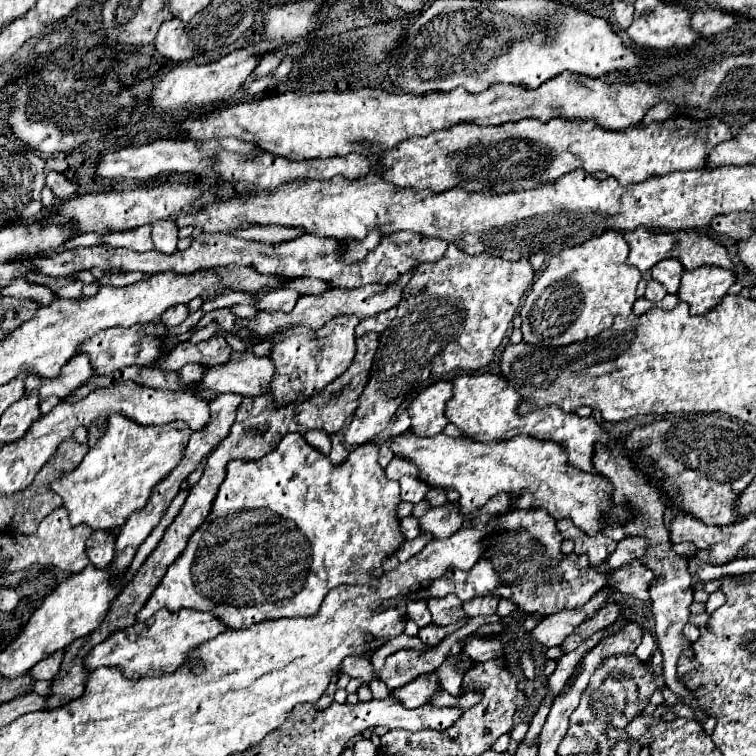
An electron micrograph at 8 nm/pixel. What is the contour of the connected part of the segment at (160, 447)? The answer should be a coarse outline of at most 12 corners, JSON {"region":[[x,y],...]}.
{"region":[[111,413],[51,489],[71,525],[123,527],[181,463],[183,423]]}

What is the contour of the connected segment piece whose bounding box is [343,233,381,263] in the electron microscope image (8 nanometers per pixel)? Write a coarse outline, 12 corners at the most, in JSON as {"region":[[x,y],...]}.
{"region":[[381,237],[345,239],[345,261],[361,261]]}

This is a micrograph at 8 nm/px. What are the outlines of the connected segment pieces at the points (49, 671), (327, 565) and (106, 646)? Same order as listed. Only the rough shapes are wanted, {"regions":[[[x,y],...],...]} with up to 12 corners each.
{"regions":[[[63,649],[29,669],[37,679],[53,679],[63,661]],[[287,433],[231,461],[207,525],[247,509],[295,521],[315,589],[373,585],[405,543],[379,447],[343,463]],[[159,609],[91,649],[87,667],[173,673],[227,631],[207,611]]]}

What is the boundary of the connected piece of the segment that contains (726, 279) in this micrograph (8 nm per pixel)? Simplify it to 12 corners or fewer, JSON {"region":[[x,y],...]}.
{"region":[[719,267],[685,271],[677,297],[703,315],[721,303],[735,275]]}

